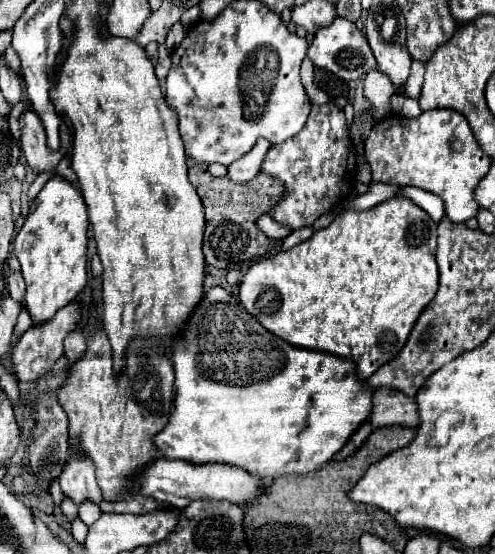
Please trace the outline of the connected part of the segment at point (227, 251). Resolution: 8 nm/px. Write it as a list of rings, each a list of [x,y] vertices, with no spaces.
[[[203,166],[189,168],[189,182],[195,186],[205,206],[207,226],[203,236],[203,254],[207,264],[215,268],[229,268],[241,260],[253,262],[265,256],[271,246],[275,246],[275,240],[269,240],[255,226],[255,220],[271,210],[271,202],[275,202],[275,194],[279,194],[279,182],[271,182],[271,178],[265,174],[257,174],[245,186],[231,186],[229,178],[213,178]]]

